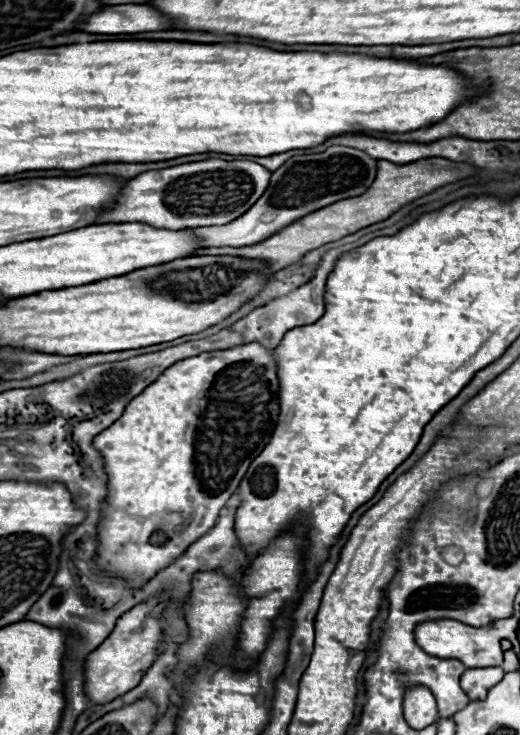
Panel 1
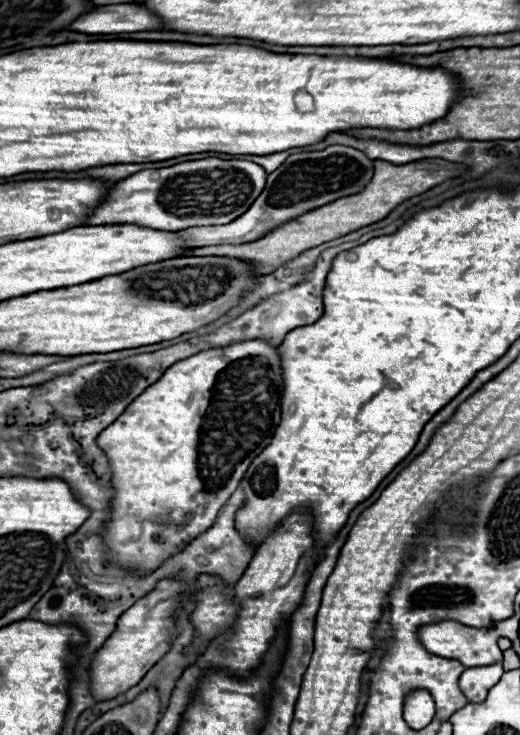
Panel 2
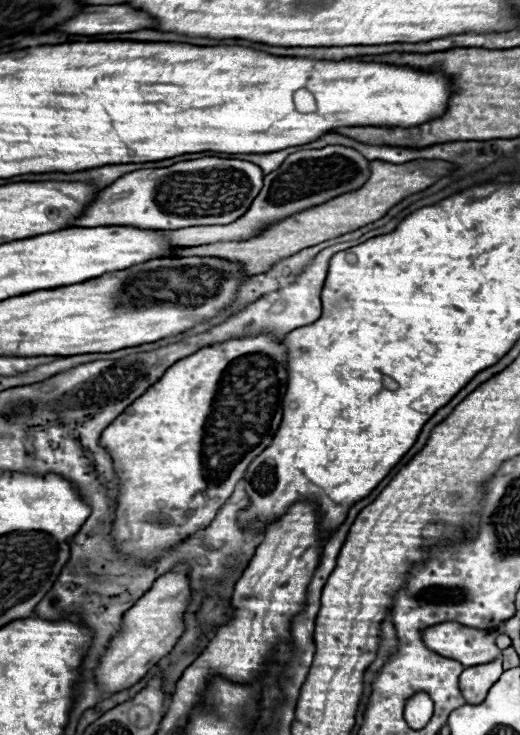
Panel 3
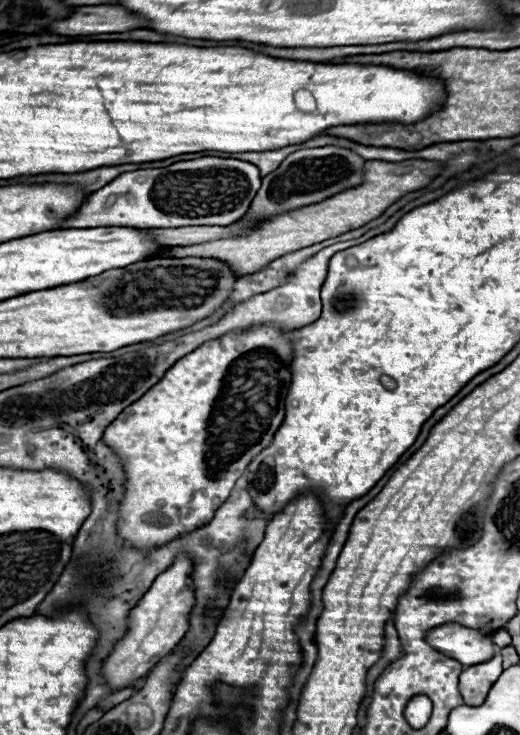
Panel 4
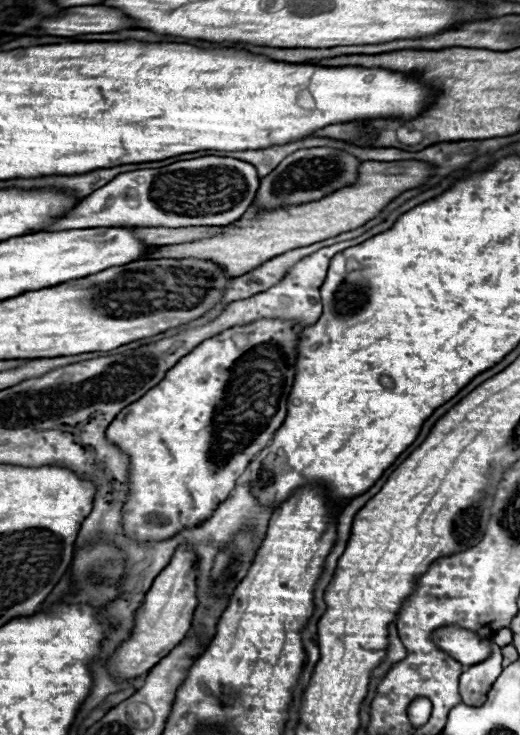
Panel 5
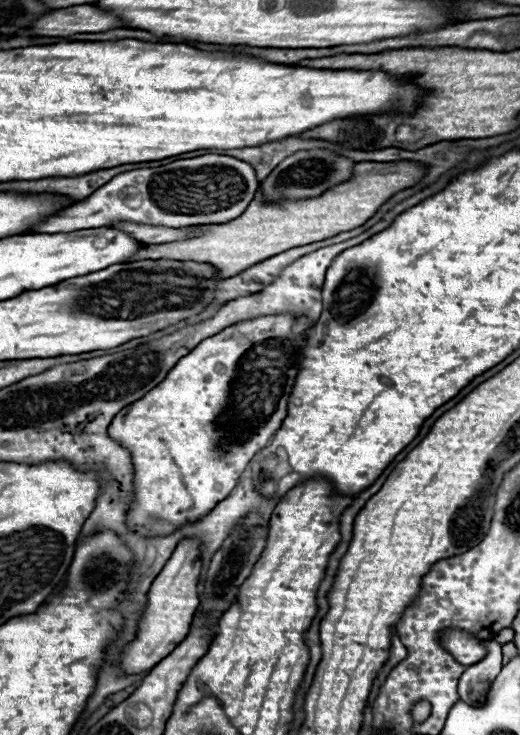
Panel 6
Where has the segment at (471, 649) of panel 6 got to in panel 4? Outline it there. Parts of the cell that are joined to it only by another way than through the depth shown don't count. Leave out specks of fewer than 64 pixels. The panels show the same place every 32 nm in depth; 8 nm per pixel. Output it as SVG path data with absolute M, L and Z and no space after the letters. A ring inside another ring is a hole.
M444 624L432 628L428 634L428 642L446 656L460 660L462 664L474 666L490 660L496 650L490 636L484 636L472 628L464 628L460 624Z

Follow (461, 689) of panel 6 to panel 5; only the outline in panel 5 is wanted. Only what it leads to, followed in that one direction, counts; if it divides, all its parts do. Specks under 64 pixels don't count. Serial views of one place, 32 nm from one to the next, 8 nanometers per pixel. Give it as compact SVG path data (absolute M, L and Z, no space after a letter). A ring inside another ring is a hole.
M490 644L492 654L474 666L468 666L468 670L462 672L460 676L460 696L464 704L470 706L480 706L486 700L488 688L492 688L496 676L502 672L502 654L498 644Z

